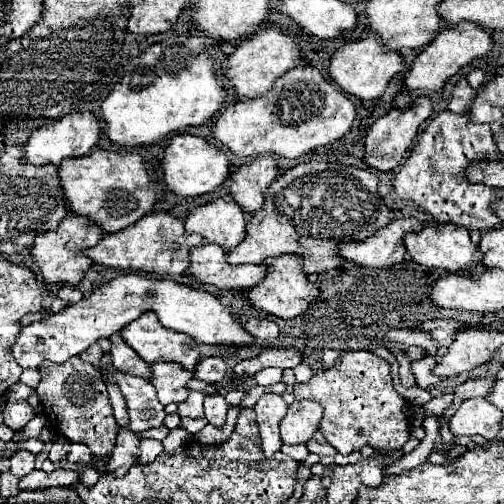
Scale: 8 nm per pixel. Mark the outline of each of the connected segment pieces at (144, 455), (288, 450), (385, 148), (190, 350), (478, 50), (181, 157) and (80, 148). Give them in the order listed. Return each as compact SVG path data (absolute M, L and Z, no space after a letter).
M144 438L144 440L140 442L140 456L138 456L138 462L140 462L140 464L148 464L148 462L152 462L160 452L162 452L162 444L160 444L158 440Z
M305 444L287 445L281 446L281 452L294 460L300 462L303 461L309 454L309 451Z
M420 96L420 100L414 102L412 106L398 110L398 112L396 112L396 108L392 108L388 114L378 118L366 136L366 154L364 154L366 164L376 170L382 170L382 172L396 168L400 164L400 160L404 158L404 154L408 152L408 148L412 146L420 124L432 116L432 110L434 110L432 100L428 96Z
M144 312L140 318L122 328L122 338L144 362L178 362L186 370L194 370L200 360L200 350L194 338L166 330L154 312Z
M460 22L458 26L442 32L432 44L428 44L418 54L418 58L414 60L414 66L410 68L410 72L404 78L404 84L410 90L438 90L460 68L464 68L466 64L470 64L474 58L482 58L482 56L492 54L492 50L494 50L492 32L484 30L482 26L478 26L474 22Z
M176 134L166 146L164 158L164 182L178 196L202 196L218 190L230 176L230 160L222 148L216 148L208 140L192 134Z
M92 112L66 114L62 120L56 120L50 126L36 128L30 134L28 146L24 146L26 148L26 160L30 164L38 164L38 166L40 164L48 164L48 162L54 162L58 166L68 156L86 156L86 154L98 150L100 134L102 134L100 122L98 122L98 118Z

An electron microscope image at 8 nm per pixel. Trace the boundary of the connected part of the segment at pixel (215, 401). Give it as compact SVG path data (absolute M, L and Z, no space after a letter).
M214 394L214 396L208 396L206 402L204 402L204 412L206 412L206 420L216 426L216 428L222 428L226 424L226 414L228 414L228 404L226 400L220 396L220 394Z

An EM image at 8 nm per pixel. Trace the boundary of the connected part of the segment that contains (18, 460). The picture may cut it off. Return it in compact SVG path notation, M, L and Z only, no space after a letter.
M18 450L18 452L10 458L10 464L12 464L12 466L10 466L12 474L18 476L18 478L22 478L22 476L26 476L28 472L34 470L34 454L28 452L28 450Z

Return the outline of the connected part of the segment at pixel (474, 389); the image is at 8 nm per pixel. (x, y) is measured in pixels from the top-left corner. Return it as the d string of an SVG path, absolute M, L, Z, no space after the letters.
M478 378L478 380L468 380L468 382L464 382L462 386L458 386L458 388L454 390L454 402L452 402L452 406L450 406L442 416L438 416L440 426L442 426L444 422L448 422L448 418L458 410L458 406L460 406L466 398L484 396L486 390L490 390L490 382L494 382L494 380L492 380L492 378Z

